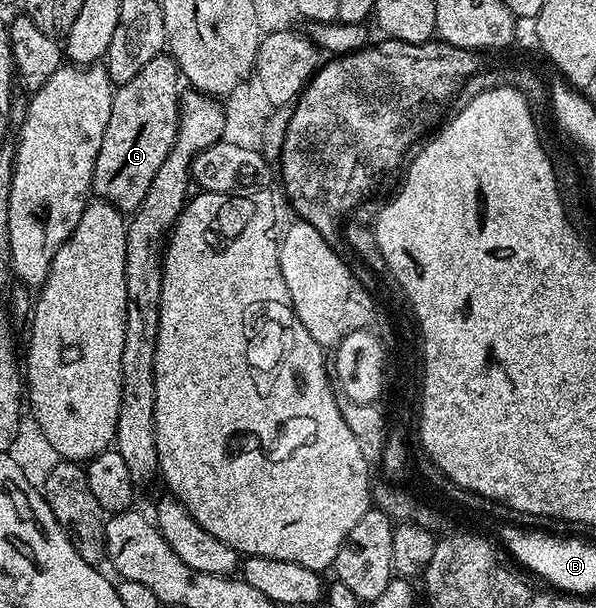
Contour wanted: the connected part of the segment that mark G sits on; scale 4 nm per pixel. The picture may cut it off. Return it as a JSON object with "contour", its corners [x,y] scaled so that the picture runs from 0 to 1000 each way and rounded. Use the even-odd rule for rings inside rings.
{"contour":[[[273,87],[255,94],[221,133],[203,138],[191,151],[188,186],[168,252],[161,258],[156,319],[174,327],[206,350],[223,350],[242,331],[255,291],[262,291],[275,258],[292,243],[299,217],[299,164],[302,161],[302,118],[290,90]]]}

